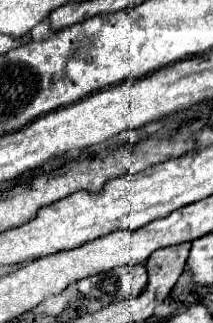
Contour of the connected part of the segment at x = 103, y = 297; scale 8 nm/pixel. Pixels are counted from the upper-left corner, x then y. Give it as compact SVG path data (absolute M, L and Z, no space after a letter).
M126 265L120 269L96 273L94 277L80 279L76 285L80 293L100 301L100 305L106 307L112 301L140 295L146 285L146 279L148 275L144 265Z

